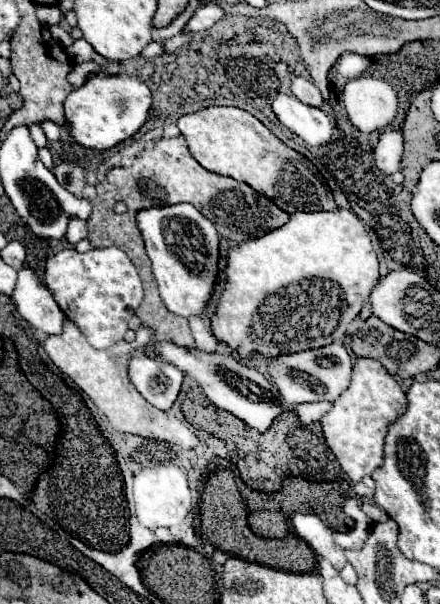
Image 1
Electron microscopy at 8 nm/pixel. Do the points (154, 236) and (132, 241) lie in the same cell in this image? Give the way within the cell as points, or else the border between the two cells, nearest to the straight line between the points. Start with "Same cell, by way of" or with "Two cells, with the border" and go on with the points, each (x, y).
Two cells, with the border (134, 222), (138, 224), (141, 230), (146, 252), (152, 265), (152, 274), (155, 276), (161, 299), (165, 307), (174, 314)

